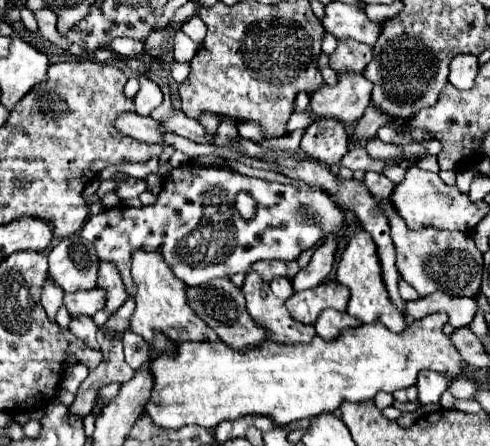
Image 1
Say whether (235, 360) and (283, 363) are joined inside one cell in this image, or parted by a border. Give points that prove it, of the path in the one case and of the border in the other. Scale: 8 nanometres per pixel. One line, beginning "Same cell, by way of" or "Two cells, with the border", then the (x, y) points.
Same cell, by way of (257, 365)

